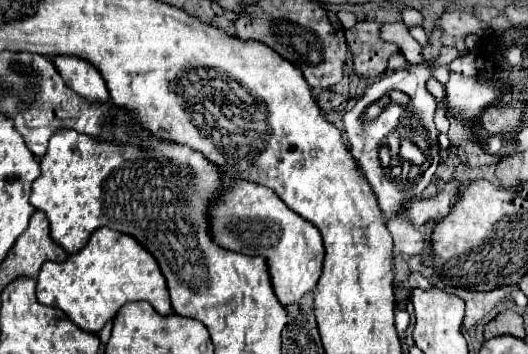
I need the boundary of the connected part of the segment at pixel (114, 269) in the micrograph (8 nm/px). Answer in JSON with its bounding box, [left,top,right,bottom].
[37,228,171,334]

